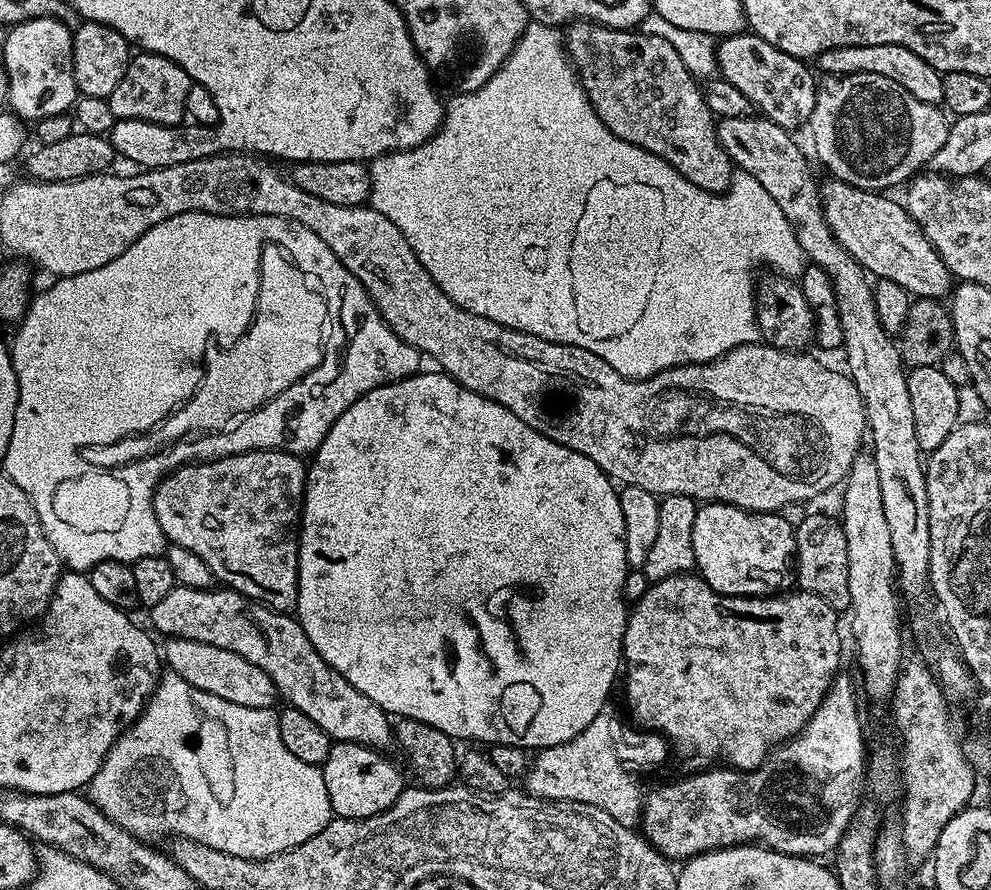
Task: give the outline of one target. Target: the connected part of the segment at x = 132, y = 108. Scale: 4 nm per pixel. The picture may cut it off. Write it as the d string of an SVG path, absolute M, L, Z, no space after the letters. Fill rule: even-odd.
M141 51L128 61L122 82L118 82L106 98L117 120L142 119L144 122L177 125L185 119L186 94L190 94L193 83L182 65L170 58L162 58L157 52Z

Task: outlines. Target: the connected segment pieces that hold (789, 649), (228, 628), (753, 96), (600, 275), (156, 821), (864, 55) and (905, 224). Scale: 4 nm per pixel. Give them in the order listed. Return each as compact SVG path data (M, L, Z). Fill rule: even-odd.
M696 574L671 576L649 583L646 594L642 594L642 598L631 605L624 635L622 660L626 667L622 672L622 684L624 680L624 696L628 699L628 712L633 716L631 719L641 729L661 733L672 742L677 740L678 743L693 748L698 755L716 760L712 762L723 762L735 771L753 772L755 768L762 766L777 748L797 736L811 722L818 706L828 693L828 687L841 671L840 628L836 625L837 609L830 607L822 598L818 598L818 594L810 594L803 590L795 591L766 596L727 596L718 594Z
M177 586L158 602L158 606L150 609L152 624L161 632L161 637L190 638L194 642L206 642L210 646L222 646L222 650L234 650L234 654L242 654L246 662L254 662L274 682L279 699L285 700L288 708L296 708L307 715L313 722L318 722L322 730L333 741L341 744L361 744L367 748L388 750L394 744L394 724L389 713L378 706L378 702L370 702L363 696L338 670L334 670L324 661L322 654L314 650L310 638L302 630L300 621L295 615L275 612L273 608L265 608L263 604L248 599L241 592L234 592L227 586L210 588L182 588Z
M748 30L723 37L715 51L719 75L730 82L734 90L746 94L753 109L764 119L773 120L789 130L803 129L807 125L814 114L818 80L812 77L813 69L805 61L778 50L778 46L770 46L770 42L752 35Z
M525 24L524 33L512 48L508 60L484 83L484 87L453 97L439 130L425 144L407 148L404 152L387 152L371 161L368 169L372 183L370 206L402 230L430 278L438 282L442 294L470 314L485 316L510 330L534 334L555 344L585 348L629 380L645 380L674 366L709 364L732 348L757 343L761 335L756 325L752 271L759 264L769 264L773 273L796 278L806 267L806 257L792 223L786 214L782 214L778 202L762 190L758 178L737 171L727 192L707 192L678 174L678 170L670 167L662 157L615 136L592 108L580 79L576 77L576 69L568 59L561 33L551 24Z
M171 671L161 675L156 691L152 693L144 711L123 734L116 739L116 744L106 754L98 774L94 774L92 783L87 785L87 795L93 804L100 809L106 818L110 818L118 826L122 826L130 834L145 842L160 842L163 836L175 838L185 836L194 842L202 842L202 846L214 846L214 850L222 850L226 854L234 854L247 860L265 860L271 856L282 854L318 834L333 819L330 806L330 794L326 794L326 778L324 769L319 764L302 762L297 755L290 754L289 748L282 742L279 734L279 718L272 708L251 708L250 706L234 706L234 702L226 702L218 698L218 694L206 694L206 690L198 690L186 682L186 678L176 676Z
M842 46L834 50L826 50L821 56L815 57L815 67L821 68L824 74L832 78L849 76L850 74L882 74L886 78L894 78L898 86L906 86L918 102L939 105L942 101L942 82L944 77L930 62L918 58L914 50L906 50L906 46Z
M835 178L819 185L820 202L824 205L824 217L838 242L863 266L865 272L881 280L898 282L916 298L944 298L953 291L954 277L946 262L934 250L931 242L922 234L916 222L908 217L908 209L899 199L891 200L891 195L868 192L865 188L855 188Z

